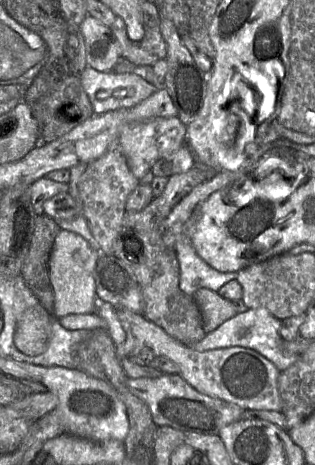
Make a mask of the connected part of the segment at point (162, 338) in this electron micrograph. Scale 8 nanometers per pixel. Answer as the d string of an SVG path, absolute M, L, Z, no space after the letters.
M117 308L116 311L127 335L124 343L115 346L120 360L138 356L149 362L155 357L166 357L179 366L180 376L202 394L235 404L243 410L282 411L278 390L281 371L257 351L233 346L200 352L180 343L143 314L122 308Z

